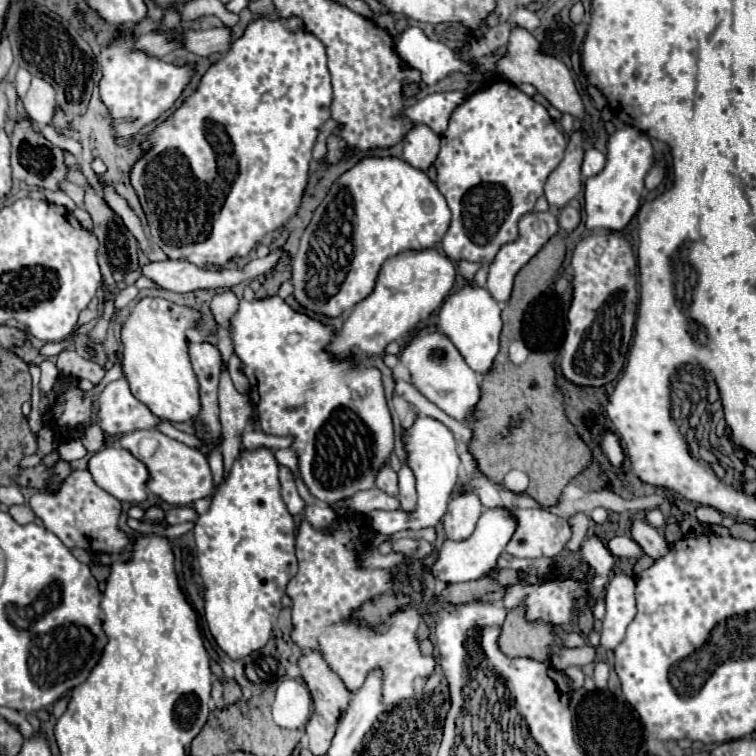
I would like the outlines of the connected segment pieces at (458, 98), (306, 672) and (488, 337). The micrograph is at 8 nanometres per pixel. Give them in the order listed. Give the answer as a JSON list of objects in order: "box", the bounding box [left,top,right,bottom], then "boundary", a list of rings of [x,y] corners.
[{"box":[405,91,467,135],"boundary":[[[451,91],[451,93],[427,93],[417,99],[409,99],[405,105],[405,115],[415,121],[429,125],[437,135],[445,133],[451,113],[467,99],[467,93],[463,91]]]},{"box":[299,651,351,755],"boundary":[[[311,651],[311,653],[305,653],[301,659],[299,659],[299,669],[301,669],[301,677],[303,681],[307,683],[309,687],[309,693],[313,697],[313,715],[307,723],[307,737],[309,737],[309,749],[313,755],[325,755],[327,749],[329,749],[329,743],[335,735],[335,725],[337,725],[337,719],[341,715],[341,711],[347,709],[349,705],[349,699],[351,699],[351,693],[347,691],[347,687],[343,685],[343,681],[329,669],[329,665],[325,663],[325,659],[317,653],[317,651]]]},{"box":[437,285,501,375],"boundary":[[[465,285],[461,291],[451,293],[439,311],[437,321],[439,331],[453,341],[453,345],[463,355],[465,363],[479,375],[489,373],[493,361],[499,353],[499,335],[501,335],[501,305],[489,295],[487,289],[477,285]]]}]

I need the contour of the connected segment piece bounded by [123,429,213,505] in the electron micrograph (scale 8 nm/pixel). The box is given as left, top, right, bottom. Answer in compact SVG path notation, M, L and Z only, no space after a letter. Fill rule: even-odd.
M155 429L153 431L133 431L133 433L123 435L123 447L129 449L141 461L145 461L147 469L151 471L151 481L147 487L161 501L165 501L169 505L191 505L191 503L195 503L203 497L209 497L213 493L213 475L211 475L209 463L201 451L191 449L191 447L187 447ZM143 437L159 439L159 451L153 457L143 457L139 453L139 443L143 441Z

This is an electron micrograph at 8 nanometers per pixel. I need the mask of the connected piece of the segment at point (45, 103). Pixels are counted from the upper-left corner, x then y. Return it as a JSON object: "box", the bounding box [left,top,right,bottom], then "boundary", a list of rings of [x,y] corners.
{"box":[23,79,57,127],"boundary":[[[33,79],[29,91],[23,97],[23,107],[33,121],[53,127],[53,117],[57,115],[55,89],[45,79]]]}

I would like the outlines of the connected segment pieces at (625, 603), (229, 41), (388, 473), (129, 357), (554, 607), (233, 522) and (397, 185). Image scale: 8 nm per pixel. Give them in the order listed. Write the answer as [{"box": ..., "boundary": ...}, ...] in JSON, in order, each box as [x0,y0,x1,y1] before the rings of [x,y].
[{"box":[601,573,635,649],"boundary":[[[617,573],[607,585],[605,601],[607,601],[607,613],[603,617],[603,627],[601,627],[601,645],[605,649],[615,649],[623,641],[627,625],[635,617],[633,577]]]},{"box":[185,29,235,55],"boundary":[[[189,29],[185,47],[195,55],[213,55],[227,53],[229,45],[233,45],[235,35],[231,29]]]},{"box":[375,463,399,495],"boundary":[[[385,463],[385,465],[379,469],[377,479],[375,479],[375,485],[377,485],[381,491],[389,493],[389,495],[399,495],[399,489],[397,489],[397,473],[391,469],[389,463]]]},{"box":[123,297,203,423],"boundary":[[[145,297],[133,307],[123,325],[123,369],[131,391],[155,417],[163,421],[187,423],[193,421],[201,411],[197,375],[193,373],[189,361],[185,337],[189,329],[195,329],[199,325],[201,317],[203,315],[191,307],[175,305],[159,297]]]},{"box":[505,571,593,625],"boundary":[[[589,571],[589,583],[581,583],[581,581],[575,581],[575,579],[565,579],[565,577],[551,577],[547,579],[545,583],[541,585],[523,585],[523,583],[517,583],[517,585],[511,585],[511,587],[505,587],[505,607],[507,609],[513,609],[517,605],[523,605],[527,609],[527,619],[533,621],[533,619],[543,619],[543,621],[549,621],[553,625],[565,625],[569,623],[571,619],[571,611],[573,611],[573,601],[581,595],[587,593],[587,589],[591,589],[591,577],[593,573]]]},{"box":[195,447,297,661],"boundary":[[[257,447],[253,451],[245,449],[239,453],[239,457],[235,459],[229,475],[215,487],[215,495],[211,499],[209,511],[199,515],[195,521],[195,543],[197,543],[197,563],[199,563],[199,575],[203,579],[203,587],[205,587],[205,617],[207,617],[207,625],[211,635],[215,637],[217,645],[233,659],[239,661],[243,657],[247,657],[249,653],[263,649],[271,637],[271,629],[273,629],[273,621],[277,619],[279,611],[281,611],[281,597],[285,595],[285,587],[291,581],[291,577],[297,575],[297,557],[295,557],[295,523],[291,513],[287,511],[283,499],[281,499],[281,491],[279,491],[279,463],[275,459],[275,449],[269,447]]]},{"box":[291,157,451,317],"boundary":[[[365,157],[351,171],[343,173],[315,209],[315,215],[305,229],[299,251],[291,263],[293,297],[311,313],[337,317],[347,309],[353,309],[375,289],[379,267],[399,253],[423,251],[437,247],[445,237],[451,223],[451,213],[445,197],[429,181],[429,177],[395,157]]]}]

